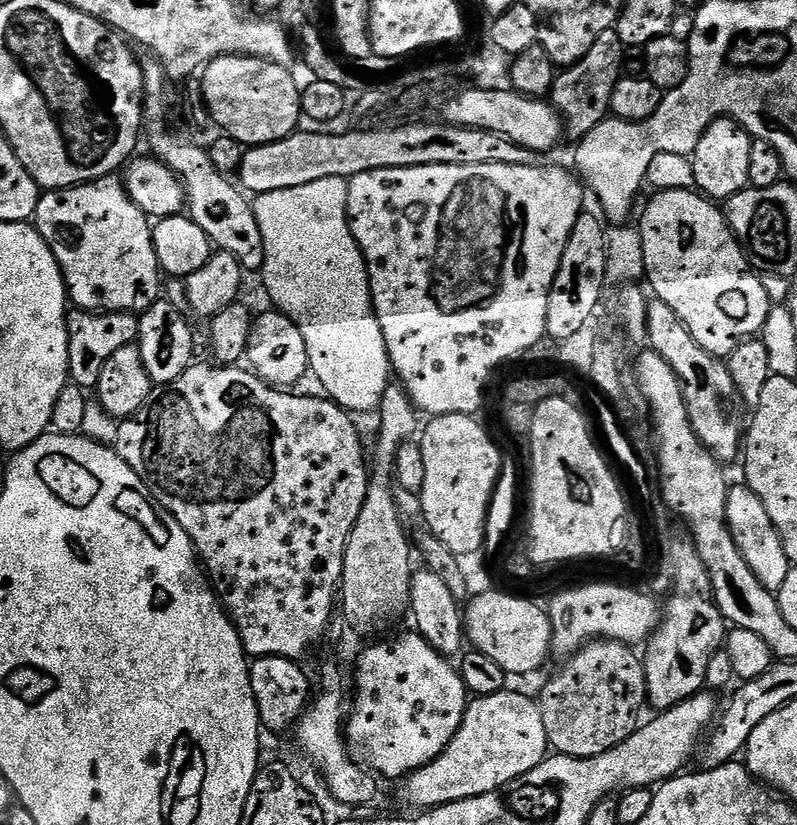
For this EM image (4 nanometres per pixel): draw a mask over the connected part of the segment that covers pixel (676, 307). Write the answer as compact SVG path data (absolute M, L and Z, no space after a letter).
M665 188L655 195L645 206L638 223L647 287L656 291L653 292L655 299L666 302L666 306L682 318L686 330L690 330L694 342L698 342L702 350L711 356L726 358L738 350L744 340L759 337L764 331L770 303L761 277L749 264L744 249L736 241L727 215L721 209L719 212L716 209L719 207L709 197L691 188Z

